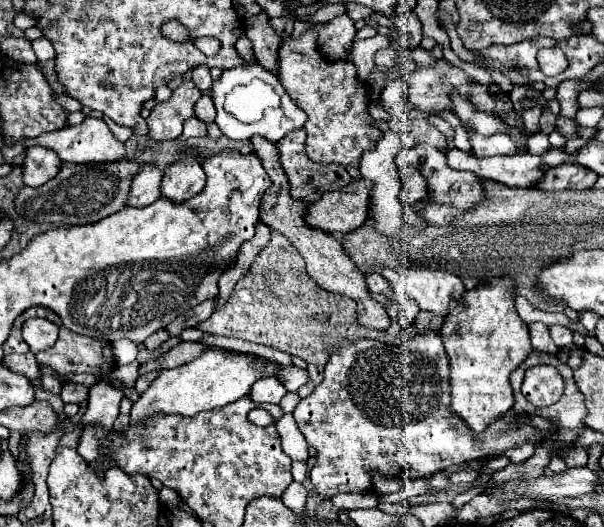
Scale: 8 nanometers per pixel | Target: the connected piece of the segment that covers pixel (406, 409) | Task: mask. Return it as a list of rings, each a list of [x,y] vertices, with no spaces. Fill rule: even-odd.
[[[416,332],[406,344],[386,344],[372,338],[360,338],[350,344],[340,344],[336,350],[332,350],[330,360],[324,368],[324,380],[320,386],[314,388],[314,392],[308,398],[302,398],[298,406],[294,408],[294,418],[298,422],[300,432],[306,436],[308,444],[316,448],[316,464],[310,470],[310,480],[314,488],[318,490],[322,500],[330,500],[336,494],[370,494],[374,490],[374,474],[380,474],[390,480],[416,480],[424,478],[428,474],[434,474],[438,470],[446,470],[448,464],[464,464],[482,456],[502,456],[510,448],[518,448],[526,442],[542,442],[534,434],[508,434],[514,426],[514,416],[520,412],[538,414],[554,424],[554,432],[546,434],[546,444],[554,454],[568,450],[576,444],[580,430],[584,428],[586,418],[586,406],[584,396],[578,392],[578,386],[574,384],[572,372],[566,364],[562,364],[556,356],[550,356],[546,352],[533,350],[529,357],[516,368],[514,374],[514,406],[508,414],[502,414],[482,436],[472,436],[470,428],[464,420],[458,420],[454,412],[450,412],[450,360],[446,356],[442,336],[440,332]],[[534,362],[540,364],[554,364],[558,366],[560,374],[564,376],[564,396],[548,406],[548,408],[536,408],[532,406],[520,392],[524,372],[534,366]]]

